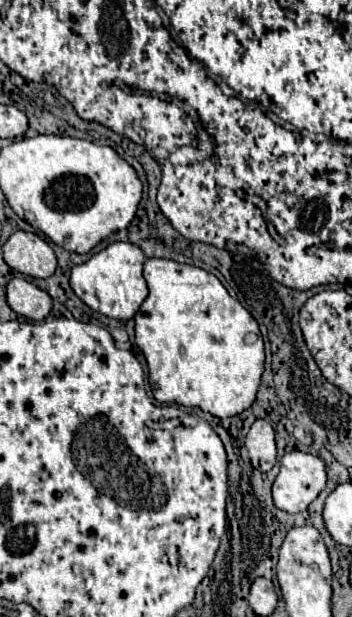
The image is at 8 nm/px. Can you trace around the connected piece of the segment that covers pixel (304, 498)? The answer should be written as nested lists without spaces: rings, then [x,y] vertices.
[[[288,452],[282,460],[280,460],[280,472],[272,484],[272,498],[274,498],[274,506],[278,510],[296,514],[302,512],[310,506],[310,502],[322,492],[322,488],[326,486],[326,466],[318,456],[306,454],[306,452]]]

